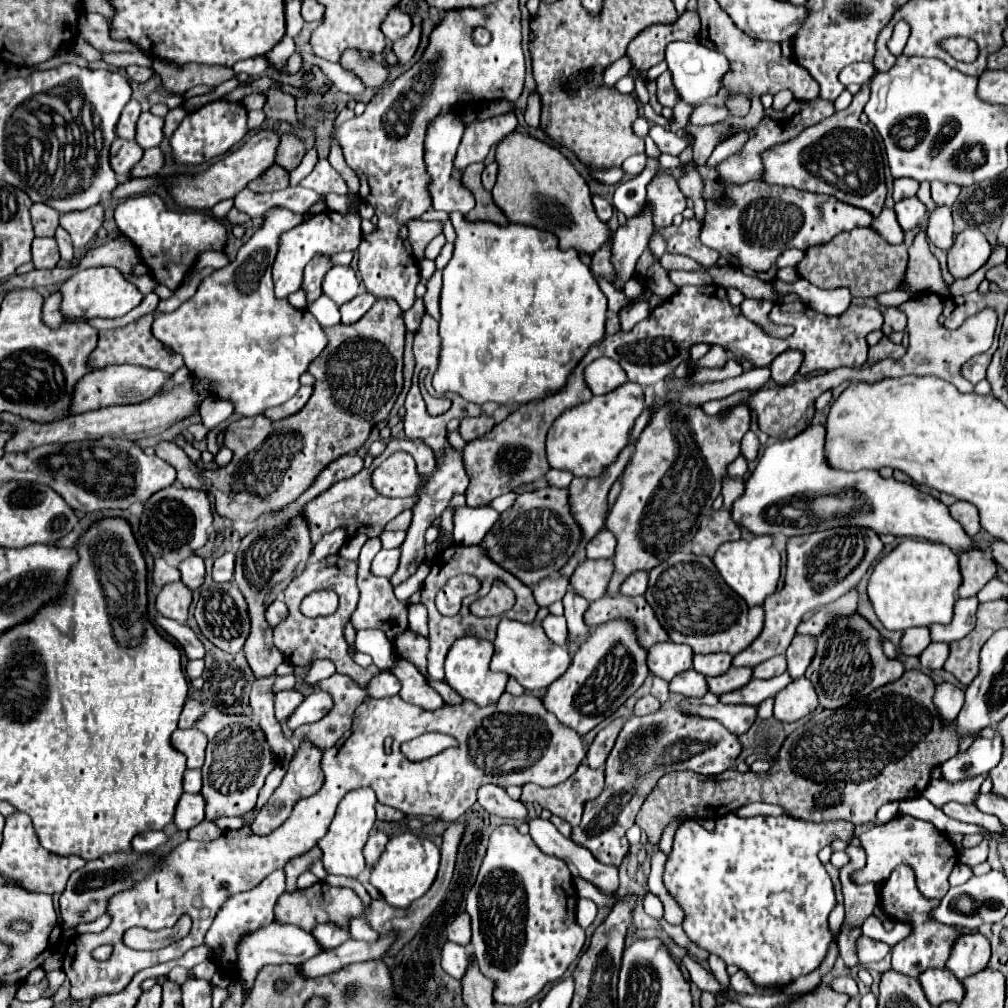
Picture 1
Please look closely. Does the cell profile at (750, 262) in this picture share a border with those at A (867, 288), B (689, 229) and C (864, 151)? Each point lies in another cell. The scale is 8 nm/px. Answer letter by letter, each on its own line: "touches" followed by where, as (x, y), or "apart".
A: touches (836, 235)
B: touches (703, 243)
C: touches (820, 193)

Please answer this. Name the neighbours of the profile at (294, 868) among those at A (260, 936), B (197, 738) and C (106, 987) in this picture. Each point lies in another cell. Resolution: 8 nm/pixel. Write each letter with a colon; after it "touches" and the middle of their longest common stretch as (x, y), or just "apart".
A: apart
B: apart
C: touches (297, 856)

